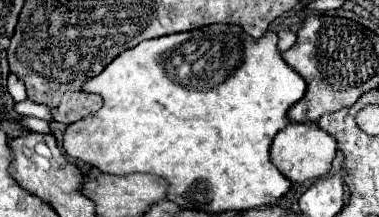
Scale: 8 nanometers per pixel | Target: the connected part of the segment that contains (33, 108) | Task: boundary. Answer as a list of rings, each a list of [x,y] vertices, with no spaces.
[[[30,99],[16,103],[16,111],[18,111],[20,115],[44,119],[44,121],[48,121],[48,123],[52,121],[52,109],[50,109],[50,107],[44,107],[44,103],[34,103],[34,101],[30,101]]]

